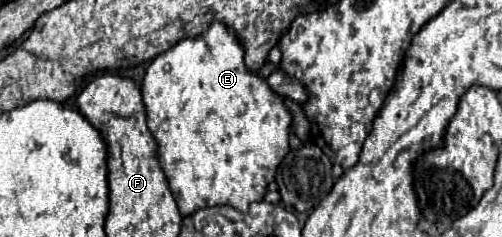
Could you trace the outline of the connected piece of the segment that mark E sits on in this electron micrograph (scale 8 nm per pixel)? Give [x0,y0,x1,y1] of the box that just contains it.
[140,22,292,216]

